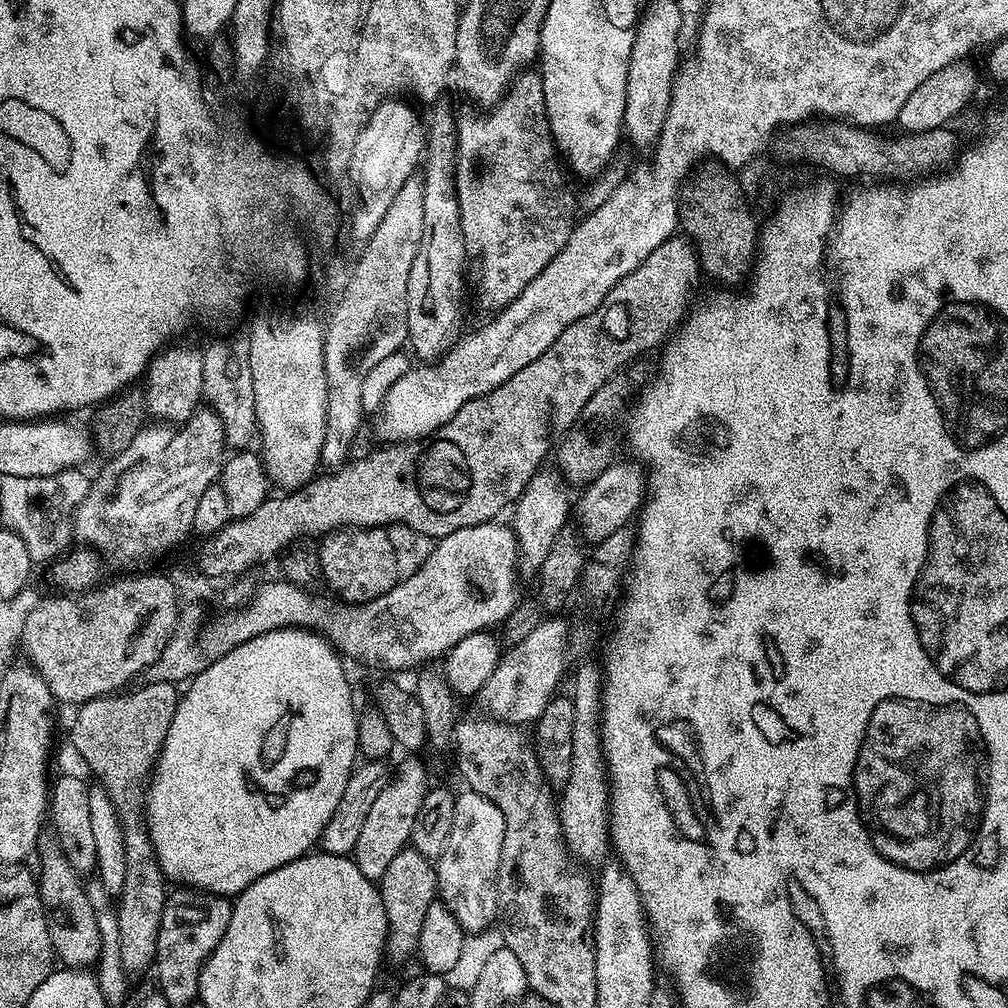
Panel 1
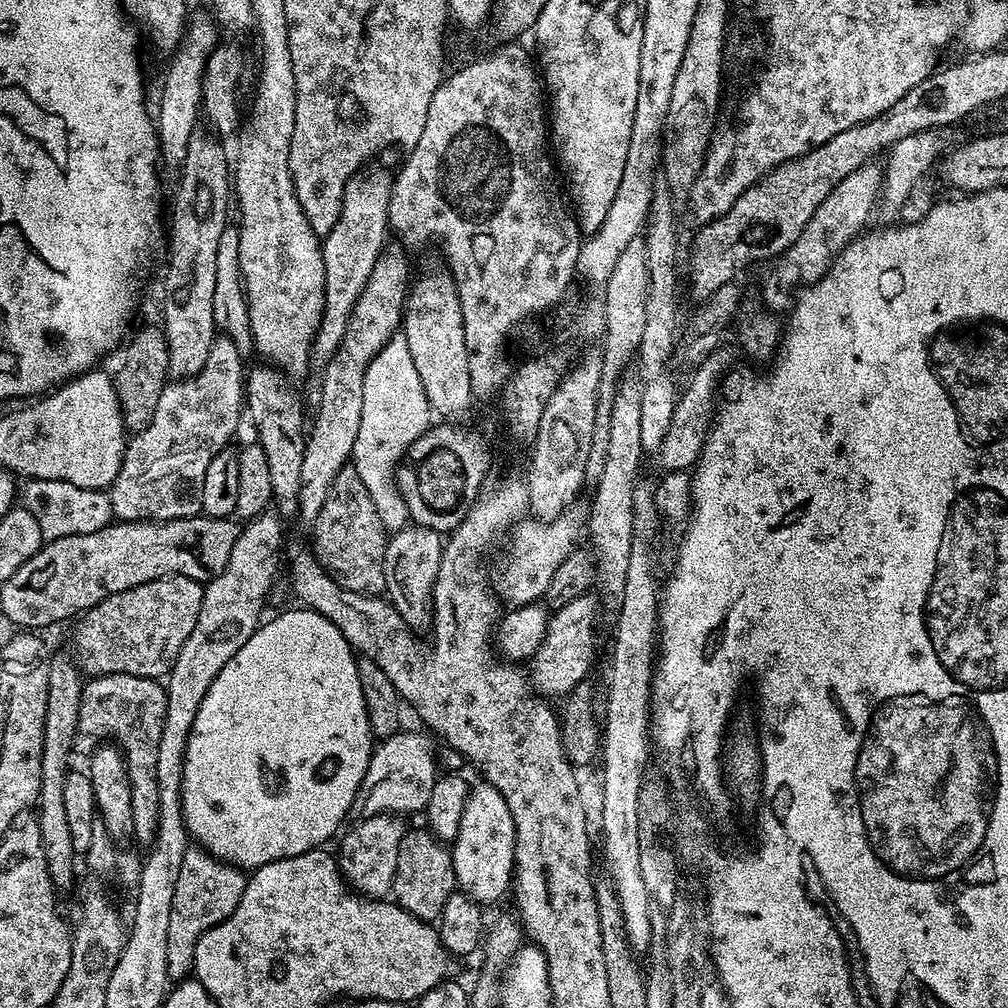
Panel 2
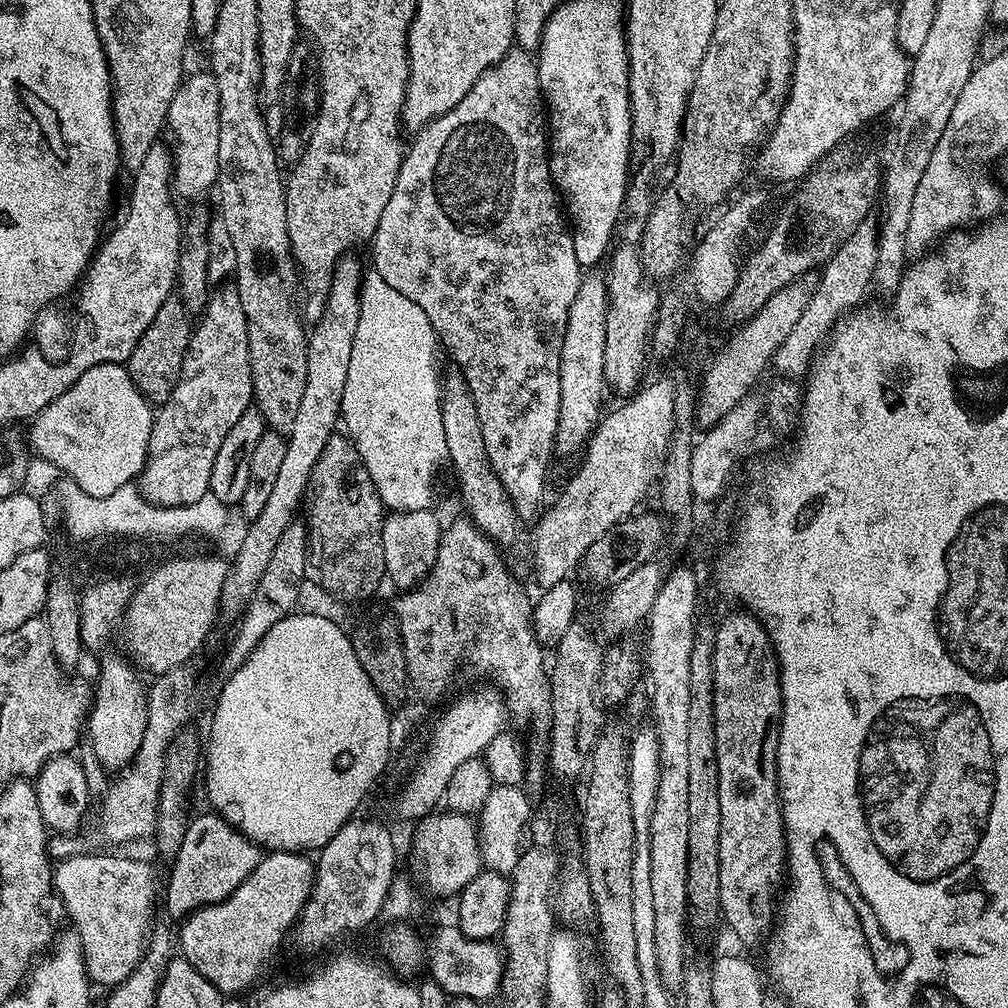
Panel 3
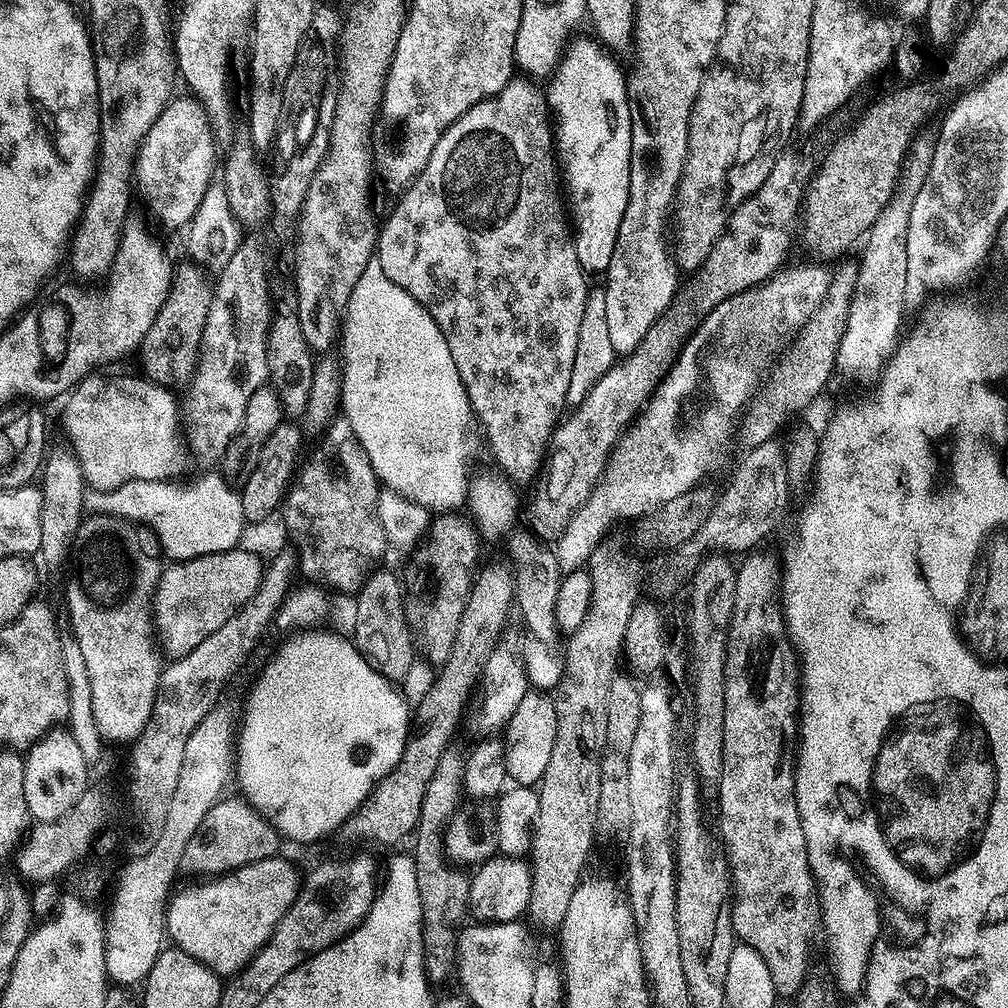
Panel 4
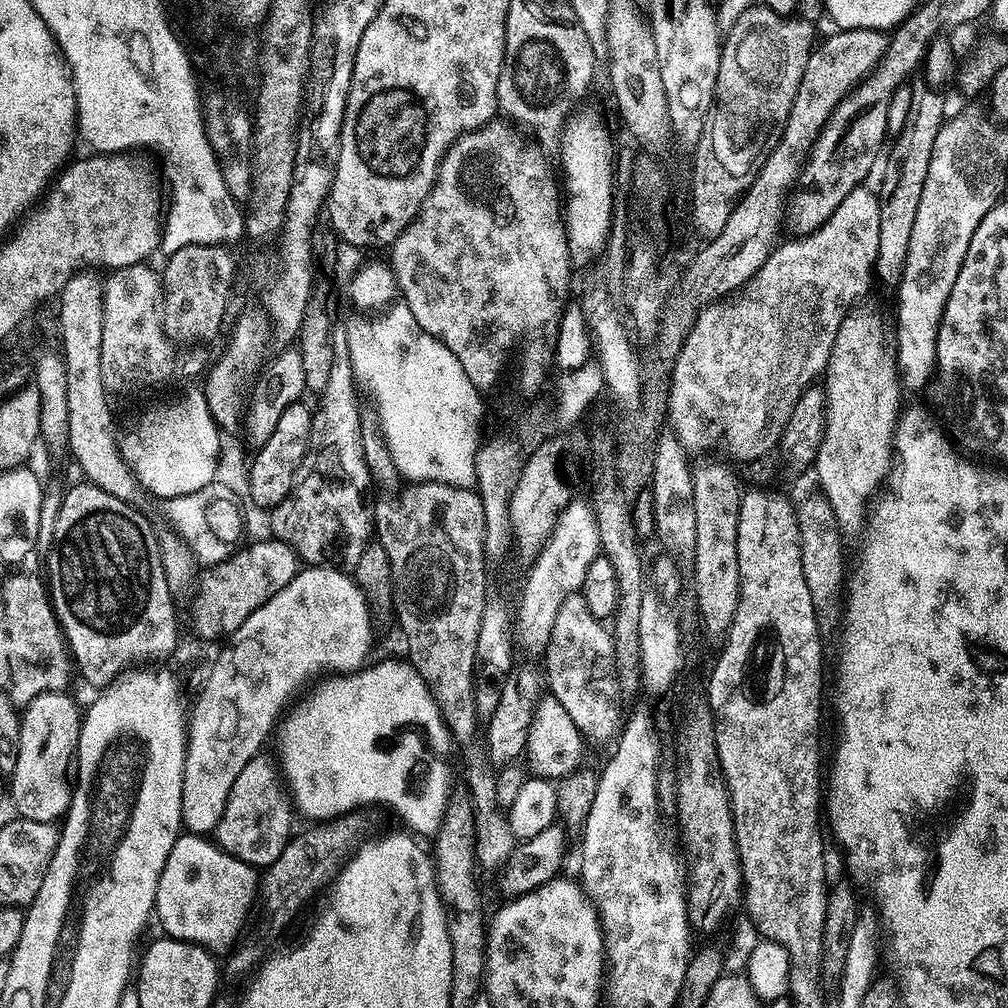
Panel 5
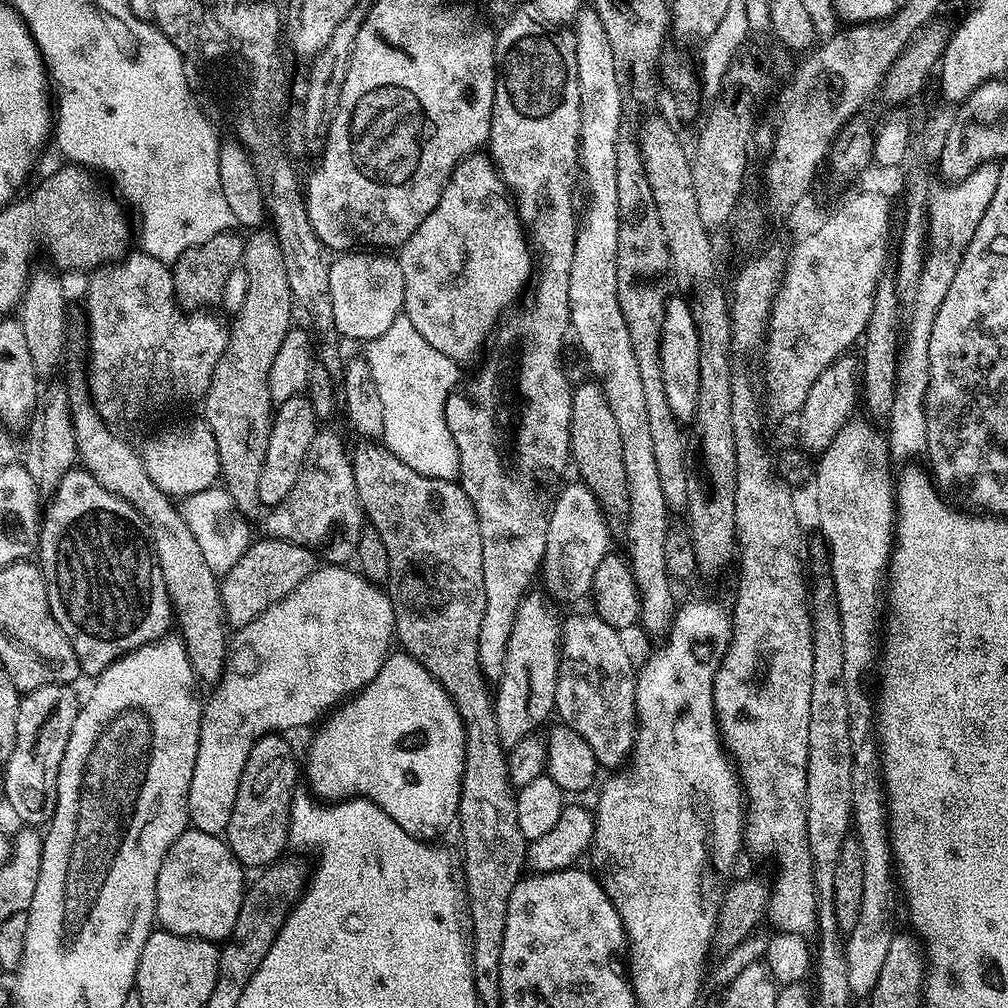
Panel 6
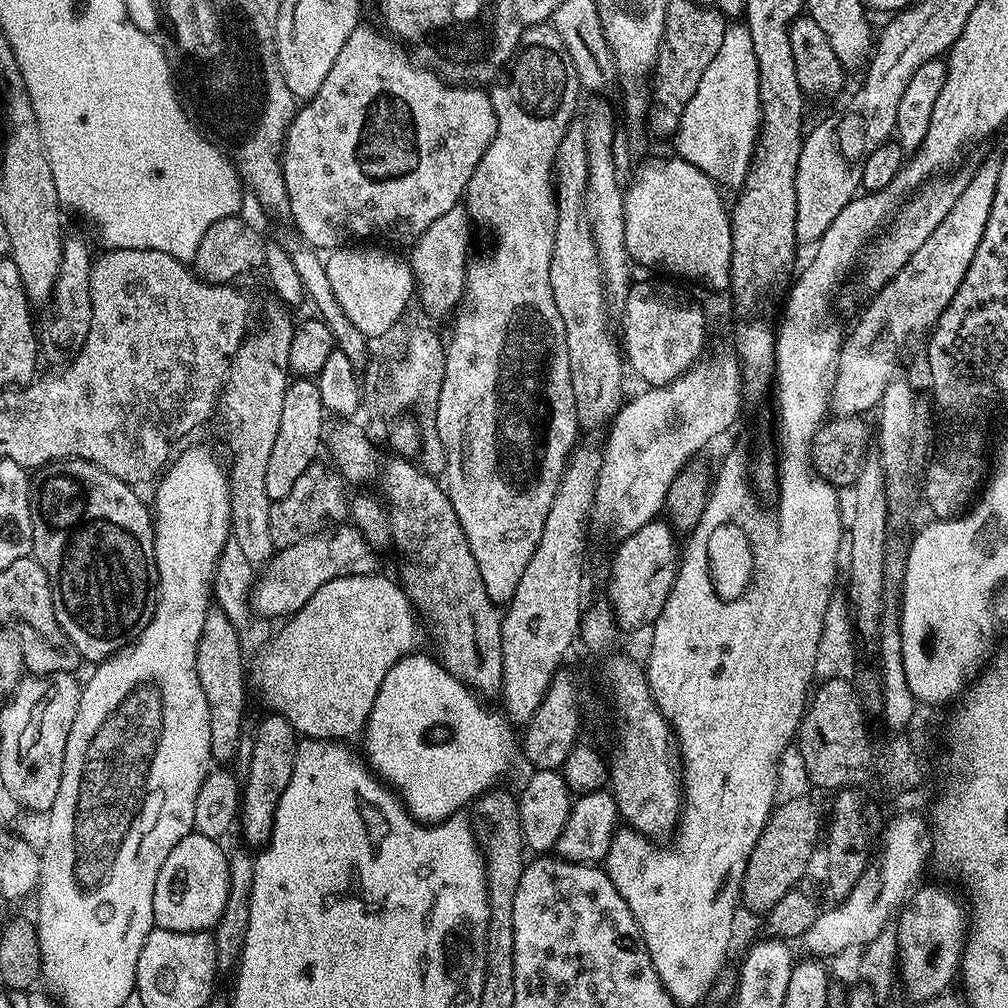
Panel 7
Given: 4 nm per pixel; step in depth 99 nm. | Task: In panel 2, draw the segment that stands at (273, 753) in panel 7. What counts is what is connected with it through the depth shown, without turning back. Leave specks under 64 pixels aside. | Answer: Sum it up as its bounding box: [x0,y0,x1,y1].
[166,846,248,982]

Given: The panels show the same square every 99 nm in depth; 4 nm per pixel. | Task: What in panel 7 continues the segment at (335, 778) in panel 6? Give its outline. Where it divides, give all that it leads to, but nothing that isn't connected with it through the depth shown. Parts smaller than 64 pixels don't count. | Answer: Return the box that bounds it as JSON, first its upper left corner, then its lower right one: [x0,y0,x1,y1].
[362,655,518,824]

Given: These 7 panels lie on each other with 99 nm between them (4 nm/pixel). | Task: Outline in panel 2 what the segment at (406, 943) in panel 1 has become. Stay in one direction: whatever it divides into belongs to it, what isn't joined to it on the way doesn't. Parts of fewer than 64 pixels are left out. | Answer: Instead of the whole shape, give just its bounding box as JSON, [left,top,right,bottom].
[391,829,457,922]

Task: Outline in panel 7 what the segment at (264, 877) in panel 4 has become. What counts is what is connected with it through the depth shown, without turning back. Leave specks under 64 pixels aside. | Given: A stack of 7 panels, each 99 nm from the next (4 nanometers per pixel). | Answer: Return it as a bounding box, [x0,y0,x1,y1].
[154,830,230,932]

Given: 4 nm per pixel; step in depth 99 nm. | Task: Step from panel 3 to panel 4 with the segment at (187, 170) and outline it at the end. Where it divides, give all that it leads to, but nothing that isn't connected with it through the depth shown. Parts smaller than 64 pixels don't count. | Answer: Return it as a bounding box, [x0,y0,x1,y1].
[134,95,218,229]

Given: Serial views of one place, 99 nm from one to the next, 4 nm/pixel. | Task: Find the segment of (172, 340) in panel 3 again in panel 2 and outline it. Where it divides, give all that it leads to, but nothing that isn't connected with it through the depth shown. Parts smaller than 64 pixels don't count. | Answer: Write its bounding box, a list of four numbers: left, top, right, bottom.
[114,327,170,434]

